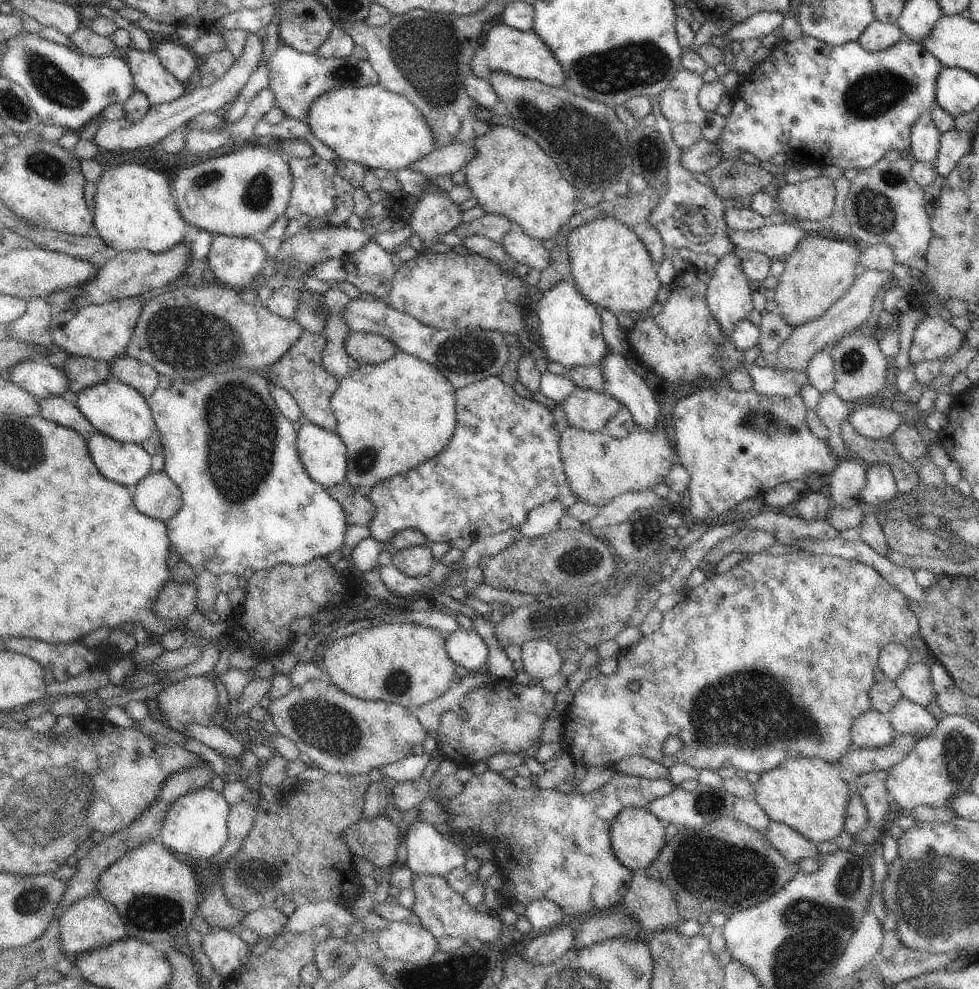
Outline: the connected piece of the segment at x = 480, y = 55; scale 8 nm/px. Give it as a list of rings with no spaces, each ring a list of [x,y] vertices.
[[[504,23],[493,26],[480,40],[470,67],[476,78],[487,81],[490,81],[496,71],[515,76],[517,79],[540,81],[551,87],[560,87],[565,79],[561,64],[539,36],[531,30],[519,31]]]

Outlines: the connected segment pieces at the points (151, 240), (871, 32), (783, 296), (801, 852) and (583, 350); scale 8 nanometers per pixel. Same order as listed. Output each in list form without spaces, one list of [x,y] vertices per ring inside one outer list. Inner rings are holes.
[[[122,163],[106,169],[95,183],[93,198],[93,221],[98,234],[116,251],[149,250],[151,253],[163,253],[175,247],[184,238],[189,238],[192,229],[185,223],[178,207],[172,188],[166,177],[160,172],[136,163]]]
[[[875,20],[870,23],[870,26],[866,28],[857,41],[865,51],[875,53],[890,48],[902,39],[904,39],[904,34],[897,24]]]
[[[813,233],[804,235],[785,258],[785,271],[776,288],[777,311],[794,328],[824,316],[825,312],[849,291],[856,280],[860,249],[852,239],[830,239]]]
[[[771,821],[766,832],[772,846],[780,852],[788,862],[798,863],[807,858],[819,856],[816,843],[804,838],[799,832],[792,830],[787,824]]]
[[[571,276],[544,291],[534,309],[539,318],[537,336],[548,362],[558,363],[570,371],[580,365],[600,365],[604,356],[612,351],[602,337],[601,316],[596,307],[576,290]]]

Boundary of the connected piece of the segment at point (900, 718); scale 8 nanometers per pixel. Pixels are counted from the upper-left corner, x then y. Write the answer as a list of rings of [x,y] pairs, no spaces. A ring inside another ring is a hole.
[[[902,695],[889,712],[889,722],[897,734],[928,736],[937,727],[938,719],[923,706]]]

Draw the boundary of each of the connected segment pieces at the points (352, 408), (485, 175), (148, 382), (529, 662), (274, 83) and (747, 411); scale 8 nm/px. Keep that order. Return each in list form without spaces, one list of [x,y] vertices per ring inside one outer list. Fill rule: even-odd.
[[[400,350],[396,351],[396,354],[393,354],[384,362],[359,367],[350,376],[344,377],[331,398],[331,409],[337,422],[334,432],[344,441],[347,448],[348,472],[346,475],[346,485],[351,484],[352,487],[363,487],[364,491],[368,491],[371,490],[377,482],[391,479],[392,476],[402,474],[403,472],[408,472],[409,470],[424,464],[424,461],[430,460],[433,456],[436,456],[444,446],[448,444],[452,433],[455,432],[457,423],[456,391],[457,390],[452,386],[452,383],[450,383],[447,378],[444,378],[444,376],[436,370],[435,366]]]
[[[494,123],[487,126],[486,132],[471,141],[475,155],[462,170],[465,174],[465,183],[474,194],[473,202],[479,204],[486,213],[498,213],[508,217],[516,228],[536,240],[555,238],[580,208],[577,200],[578,190],[564,178],[554,160],[522,130]]]
[[[128,355],[116,358],[110,364],[110,372],[113,380],[132,386],[145,399],[152,396],[162,378],[155,368]]]
[[[531,640],[521,650],[523,668],[534,679],[542,680],[560,673],[562,657],[549,640]]]
[[[279,42],[276,50],[269,56],[265,56],[265,62],[269,66],[269,84],[275,92],[275,106],[285,110],[286,117],[305,120],[307,119],[308,109],[317,96],[342,87],[373,87],[379,84],[377,72],[372,68],[369,60],[363,61],[355,55],[342,57],[339,59],[322,58],[316,53],[299,53],[295,48],[289,47]]]
[[[712,388],[703,389],[694,392],[688,398],[684,398],[678,402],[675,409],[672,412],[672,424],[675,429],[675,456],[678,462],[689,472],[689,483],[686,488],[685,494],[687,500],[682,506],[684,513],[688,516],[691,521],[703,520],[703,521],[717,521],[719,517],[725,515],[727,511],[734,511],[738,504],[748,500],[748,498],[754,498],[754,496],[760,496],[766,494],[771,488],[778,486],[782,483],[790,481],[805,481],[806,477],[813,472],[822,473],[824,476],[829,476],[831,472],[838,466],[843,457],[835,454],[835,451],[831,448],[831,445],[826,439],[820,439],[808,428],[803,412],[804,402],[799,395],[791,397],[779,397],[779,396],[763,396],[759,395],[756,391],[751,392],[737,391],[732,388],[725,388],[723,391],[715,391]]]

